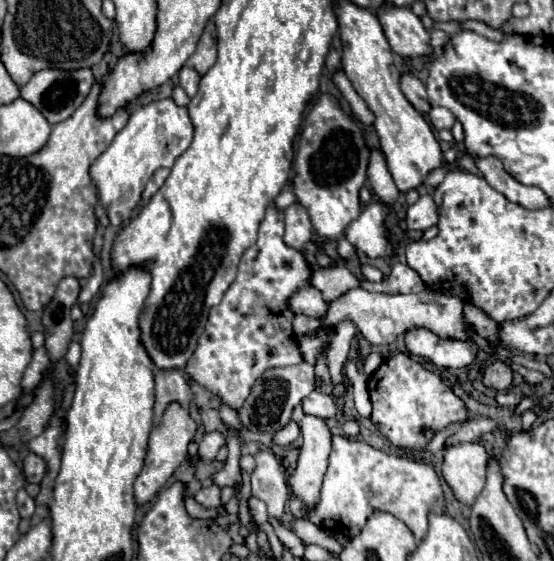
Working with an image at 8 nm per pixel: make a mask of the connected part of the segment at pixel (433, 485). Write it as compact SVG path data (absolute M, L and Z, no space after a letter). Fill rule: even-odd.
M334 436L330 464L324 476L320 504L316 512L304 514L296 498L292 498L290 510L296 518L306 516L316 526L322 526L324 530L334 530L338 534L344 534L346 538L358 536L360 528L364 528L372 512L390 512L392 516L402 520L420 542L424 540L424 532L428 532L428 512L444 512L444 494L440 478L430 464L416 462L406 456L380 452L366 442Z

